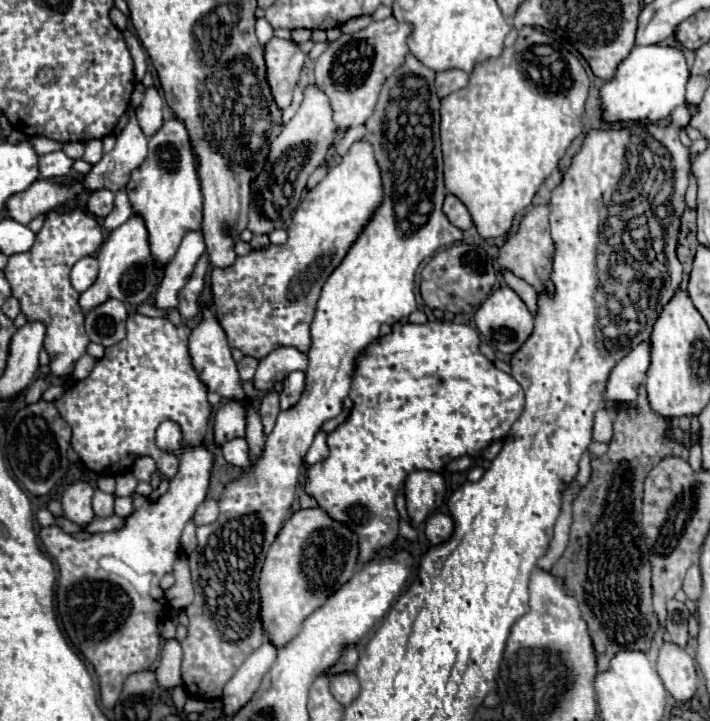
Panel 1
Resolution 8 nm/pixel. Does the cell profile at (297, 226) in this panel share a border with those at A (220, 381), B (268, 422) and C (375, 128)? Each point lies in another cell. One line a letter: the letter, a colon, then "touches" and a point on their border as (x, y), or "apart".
A: touches (222, 327)
B: apart
C: touches (355, 240)

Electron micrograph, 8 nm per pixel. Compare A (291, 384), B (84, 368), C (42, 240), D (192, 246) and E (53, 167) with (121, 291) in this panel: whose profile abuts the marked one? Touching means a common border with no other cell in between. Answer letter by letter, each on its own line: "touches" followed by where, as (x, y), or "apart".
A: apart
B: apart
C: touches (79, 304)
D: touches (156, 287)
E: apart

